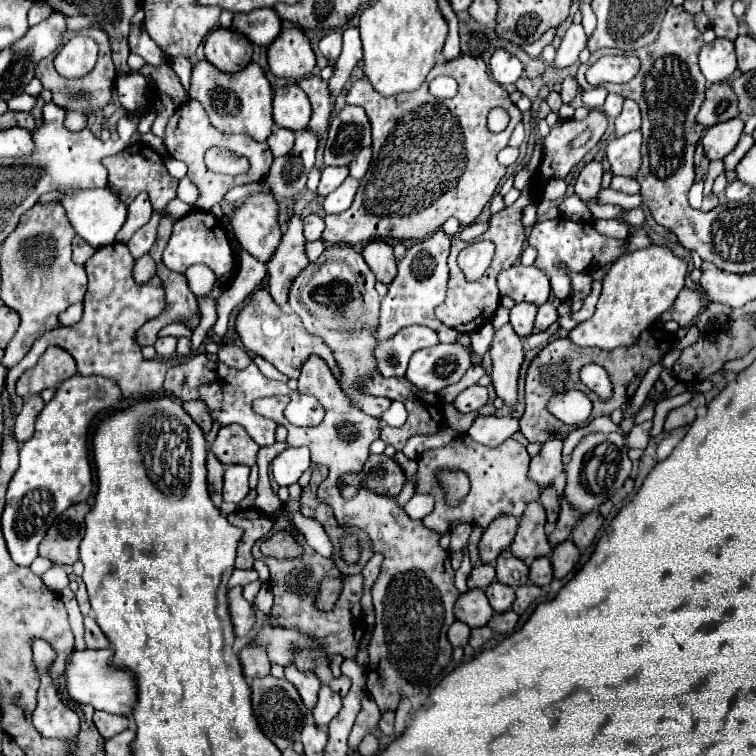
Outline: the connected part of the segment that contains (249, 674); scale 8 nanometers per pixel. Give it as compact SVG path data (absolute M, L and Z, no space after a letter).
M245 645L239 653L239 661L243 667L243 675L247 681L255 679L255 677L267 677L271 663L267 659L267 653L263 647L255 647L255 645Z

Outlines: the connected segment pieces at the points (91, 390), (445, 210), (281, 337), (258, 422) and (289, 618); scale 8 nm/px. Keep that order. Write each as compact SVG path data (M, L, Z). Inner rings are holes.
M73 375L63 381L55 397L43 407L35 421L35 435L21 445L19 469L7 489L7 503L1 517L3 537L11 559L17 565L31 565L39 555L37 547L51 523L71 505L87 501L93 489L93 475L87 451L87 431L99 411L121 407L121 391L113 379L97 375Z
M461 55L461 57L457 57L457 59L453 59L453 61L447 61L447 63L437 63L437 65L431 69L431 73L427 75L425 83L423 83L417 91L413 91L413 93L401 93L401 95L395 95L395 97L383 97L383 95L379 95L375 89L371 89L371 85L369 85L367 79L359 79L359 81L353 83L353 87L347 91L347 103L349 103L349 105L359 105L359 107L363 107L365 113L367 113L367 117L369 117L369 121L371 121L371 127L373 127L373 145L371 145L371 149L373 149L373 159L371 159L371 167L369 167L367 175L365 175L365 177L361 179L361 183L359 183L359 191L357 191L357 195L355 195L353 205L351 205L347 211L339 213L339 215L327 215L327 217L325 217L323 239L325 239L327 243L357 245L357 243L367 243L367 241L371 241L373 237L393 237L393 239L399 239L399 241L401 241L401 239L427 239L427 237L433 235L449 217L457 217L457 219L461 221L461 225L471 225L471 223L481 215L483 207L491 201L493 193L497 191L497 187L499 187L506 174L506 168L497 161L497 154L501 149L507 147L509 135L513 133L515 125L522 121L522 114L520 110L509 101L507 91L503 91L503 87L501 87L499 83L495 83L495 81L489 77L485 61L483 61L481 57L471 57L471 55ZM437 75L449 75L449 77L457 79L459 91L457 91L457 95L455 95L453 99L435 99L435 97L429 93L429 83L431 83ZM493 107L505 107L505 111L509 113L509 125L507 125L507 129L501 131L501 133L491 133L491 131L487 129L487 115L489 115L489 111L491 111Z
M259 287L259 289L253 291L253 295L249 297L249 303L245 307L241 307L241 311L239 311L237 319L235 319L235 331L239 333L239 339L243 341L243 345L249 351L257 353L259 357L263 357L265 361L275 365L283 375L287 375L291 379L299 377L305 359L311 357L311 355L321 357L329 365L335 379L341 377L341 369L339 369L339 365L337 365L337 361L335 361L335 357L331 353L331 347L321 337L309 333L303 327L299 315L281 311L281 307L273 303L273 299L269 295L269 289Z
M204 353L186 357L179 365L171 367L167 371L163 391L165 391L165 395L175 395L181 401L203 399L207 403L213 419L217 419L221 425L231 425L231 423L243 425L247 429L247 433L253 437L253 441L257 441L259 447L267 447L267 445L275 443L277 423L273 423L261 415L255 415L251 409L251 403L259 397L273 397L277 393L286 393L290 398L293 397L293 393L299 393L289 390L285 383L267 379L255 367L255 363L251 363L243 371L235 371L235 369L225 367L223 363L213 363Z
M305 545L305 551L301 557L295 559L269 559L263 557L261 551L257 551L257 557L265 561L265 565L271 571L271 591L275 597L275 603L271 607L271 621L275 625L283 627L297 627L301 631L307 631L309 635L315 635L325 647L327 653L343 655L345 659L357 655L357 645L363 637L363 619L361 619L361 595L363 595L363 575L351 575L343 579L343 593L335 607L331 611L321 611L315 607L315 599L319 593L319 583L323 577L339 577L339 569L335 567L333 559L321 557L317 551L313 551L309 545ZM353 609L355 609L355 623L353 623Z

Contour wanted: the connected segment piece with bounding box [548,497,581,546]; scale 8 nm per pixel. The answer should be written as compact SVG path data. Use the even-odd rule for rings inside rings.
M560 498L560 513L556 522L555 531L549 535L549 541L552 546L556 546L563 541L567 541L571 537L571 531L573 531L581 513L575 509L571 509L571 506L567 501Z

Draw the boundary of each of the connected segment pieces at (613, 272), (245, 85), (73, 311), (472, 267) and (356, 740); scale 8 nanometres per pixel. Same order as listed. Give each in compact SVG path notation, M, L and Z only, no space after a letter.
M649 245L621 255L601 279L601 297L597 311L591 319L579 323L569 331L569 339L581 347L615 349L633 345L641 331L665 313L683 289L687 275L687 263L677 257L667 245Z
M199 61L193 67L189 97L201 101L201 105L209 115L211 125L221 133L229 135L243 133L255 141L265 141L273 131L273 117L271 117L273 91L263 69L257 63L249 63L239 73L227 75L219 73L219 69L215 69L209 61Z
M79 301L79 303L71 305L67 311L63 311L63 313L59 315L59 321L61 321L63 325L75 325L75 323L81 319L81 315L83 315L83 303Z
M477 241L467 245L459 253L459 267L465 273L467 281L475 281L489 267L495 253L495 245L491 241Z
M367 695L363 699L363 707L355 719L355 725L353 725L353 731L350 732L348 738L349 749L351 751L357 751L359 743L363 741L363 737L367 733L373 733L377 729L377 723L381 719L381 713L379 713L379 707L375 705L375 701Z

